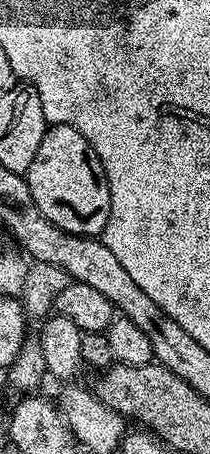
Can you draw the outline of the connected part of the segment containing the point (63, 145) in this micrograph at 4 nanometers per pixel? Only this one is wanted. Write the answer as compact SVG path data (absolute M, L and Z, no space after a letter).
M63 122L51 125L24 177L39 214L56 224L56 228L69 234L83 234L85 238L101 235L110 215L108 180L100 156L96 156L92 144L76 128Z

